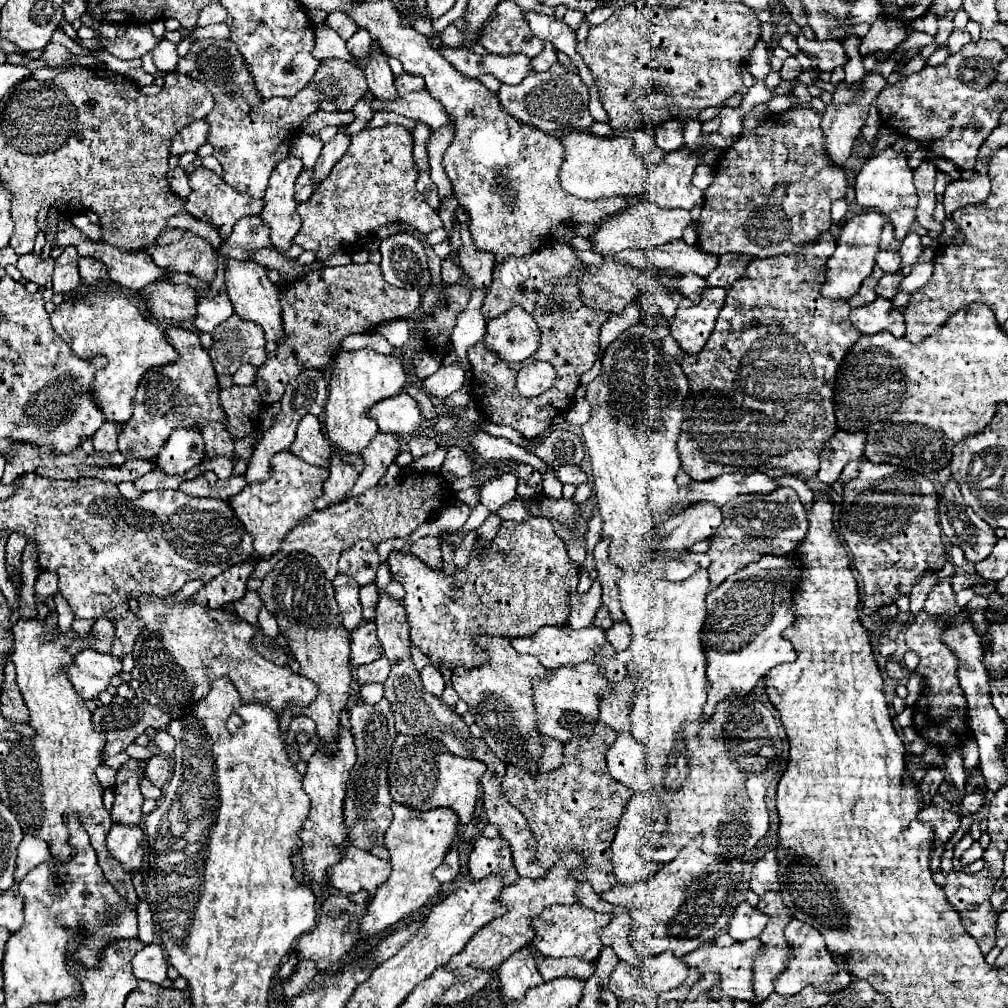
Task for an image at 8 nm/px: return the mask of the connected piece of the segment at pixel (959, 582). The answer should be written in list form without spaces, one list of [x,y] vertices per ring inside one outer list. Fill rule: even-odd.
[[[955,574],[953,578],[951,578],[951,586],[953,586],[953,590],[955,592],[959,592],[959,590],[963,590],[963,588],[971,588],[971,586],[977,586],[979,582],[983,582],[983,584],[987,584],[981,576],[971,576],[971,574]]]

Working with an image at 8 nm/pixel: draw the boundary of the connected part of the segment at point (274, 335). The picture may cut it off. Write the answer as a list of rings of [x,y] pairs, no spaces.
[[[229,260],[227,262],[227,292],[229,298],[235,306],[235,314],[245,318],[245,320],[253,320],[255,324],[259,324],[265,332],[265,340],[273,340],[273,342],[281,342],[285,340],[285,332],[283,332],[283,320],[281,320],[281,304],[279,304],[279,290],[275,284],[269,282],[267,278],[267,270],[257,264],[257,262],[237,262],[237,260]]]

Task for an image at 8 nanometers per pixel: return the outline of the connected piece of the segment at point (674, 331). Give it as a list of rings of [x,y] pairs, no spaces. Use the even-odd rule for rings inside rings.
[[[707,288],[699,304],[689,304],[689,300],[679,302],[669,332],[685,354],[697,354],[703,350],[715,328],[717,314],[725,304],[725,296],[725,288]]]

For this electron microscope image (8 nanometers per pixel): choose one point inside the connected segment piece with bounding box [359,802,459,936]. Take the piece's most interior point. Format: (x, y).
(417, 841)

